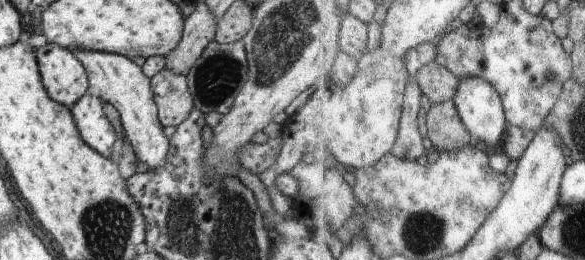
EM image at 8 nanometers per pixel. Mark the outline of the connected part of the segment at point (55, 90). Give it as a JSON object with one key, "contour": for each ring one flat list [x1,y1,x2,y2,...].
{"contour":[[47,43,36,52,47,95,69,111,90,90,88,77,73,52]]}

